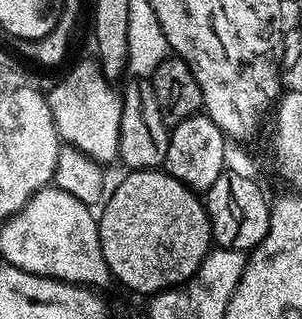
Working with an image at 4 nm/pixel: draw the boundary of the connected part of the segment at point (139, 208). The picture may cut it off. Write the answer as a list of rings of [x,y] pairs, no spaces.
[[[166,169],[133,170],[124,173],[115,191],[106,195],[98,211],[101,251],[108,264],[110,277],[139,294],[154,296],[163,290],[182,287],[201,268],[205,256],[213,248],[211,220],[204,199],[190,190],[181,180],[167,173]]]

